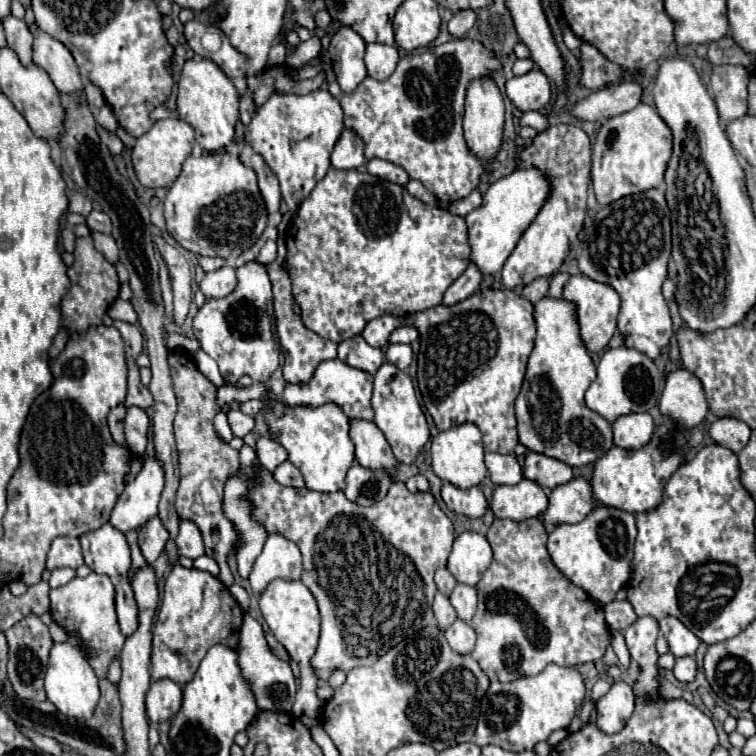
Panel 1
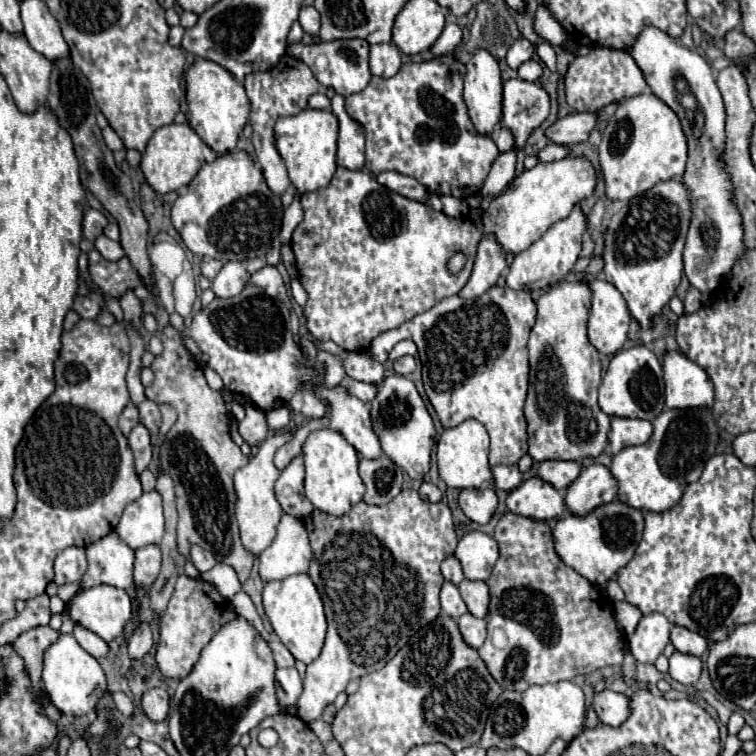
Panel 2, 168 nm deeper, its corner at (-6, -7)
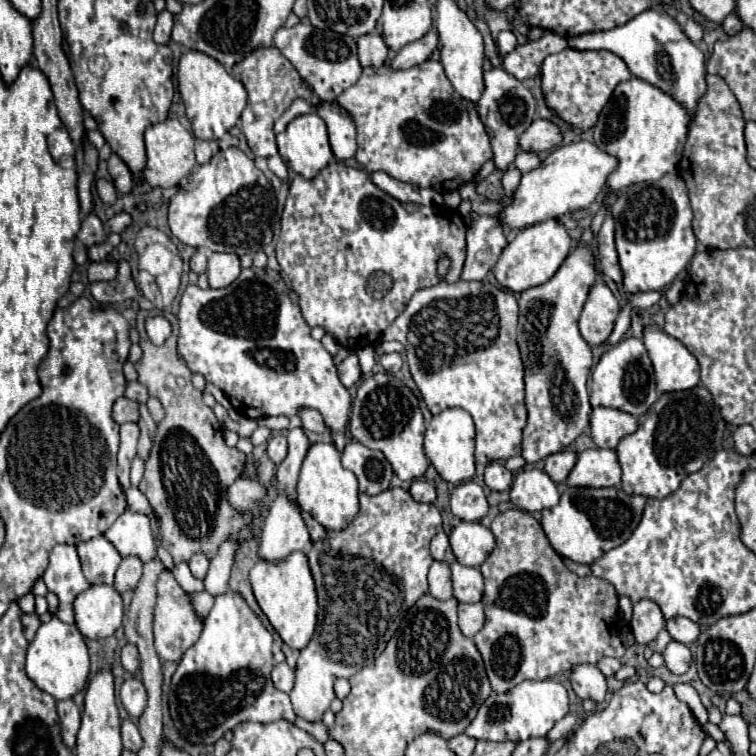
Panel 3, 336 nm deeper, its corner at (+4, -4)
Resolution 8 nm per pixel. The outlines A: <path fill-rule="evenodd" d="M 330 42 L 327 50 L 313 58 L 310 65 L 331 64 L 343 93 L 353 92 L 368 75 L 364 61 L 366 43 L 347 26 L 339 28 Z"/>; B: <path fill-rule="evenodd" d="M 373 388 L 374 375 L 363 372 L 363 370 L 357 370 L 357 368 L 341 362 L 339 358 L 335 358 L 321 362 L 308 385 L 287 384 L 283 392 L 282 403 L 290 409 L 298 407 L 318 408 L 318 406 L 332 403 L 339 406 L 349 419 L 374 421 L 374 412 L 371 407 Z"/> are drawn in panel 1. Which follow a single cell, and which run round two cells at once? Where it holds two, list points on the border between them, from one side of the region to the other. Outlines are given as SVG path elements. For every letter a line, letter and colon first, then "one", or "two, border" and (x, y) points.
A: one
B: one

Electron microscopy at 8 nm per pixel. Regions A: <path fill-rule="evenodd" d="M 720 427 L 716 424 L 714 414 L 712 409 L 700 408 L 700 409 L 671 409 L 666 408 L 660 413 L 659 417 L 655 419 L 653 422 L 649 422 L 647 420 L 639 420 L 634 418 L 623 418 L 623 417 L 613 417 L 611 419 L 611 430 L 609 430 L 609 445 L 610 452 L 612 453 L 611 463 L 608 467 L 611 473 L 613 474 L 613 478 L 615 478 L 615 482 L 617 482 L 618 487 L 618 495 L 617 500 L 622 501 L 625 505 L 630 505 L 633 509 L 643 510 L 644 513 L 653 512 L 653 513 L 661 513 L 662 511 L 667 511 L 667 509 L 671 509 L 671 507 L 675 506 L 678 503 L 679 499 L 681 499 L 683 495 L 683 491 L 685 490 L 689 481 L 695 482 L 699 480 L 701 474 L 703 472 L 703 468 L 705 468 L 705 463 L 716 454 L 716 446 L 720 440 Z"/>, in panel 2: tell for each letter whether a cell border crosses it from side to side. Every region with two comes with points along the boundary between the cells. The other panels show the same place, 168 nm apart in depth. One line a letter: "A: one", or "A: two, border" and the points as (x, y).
A: two, border (652, 422), (650, 436), (645, 442), (633, 446), (625, 446), (612, 454)

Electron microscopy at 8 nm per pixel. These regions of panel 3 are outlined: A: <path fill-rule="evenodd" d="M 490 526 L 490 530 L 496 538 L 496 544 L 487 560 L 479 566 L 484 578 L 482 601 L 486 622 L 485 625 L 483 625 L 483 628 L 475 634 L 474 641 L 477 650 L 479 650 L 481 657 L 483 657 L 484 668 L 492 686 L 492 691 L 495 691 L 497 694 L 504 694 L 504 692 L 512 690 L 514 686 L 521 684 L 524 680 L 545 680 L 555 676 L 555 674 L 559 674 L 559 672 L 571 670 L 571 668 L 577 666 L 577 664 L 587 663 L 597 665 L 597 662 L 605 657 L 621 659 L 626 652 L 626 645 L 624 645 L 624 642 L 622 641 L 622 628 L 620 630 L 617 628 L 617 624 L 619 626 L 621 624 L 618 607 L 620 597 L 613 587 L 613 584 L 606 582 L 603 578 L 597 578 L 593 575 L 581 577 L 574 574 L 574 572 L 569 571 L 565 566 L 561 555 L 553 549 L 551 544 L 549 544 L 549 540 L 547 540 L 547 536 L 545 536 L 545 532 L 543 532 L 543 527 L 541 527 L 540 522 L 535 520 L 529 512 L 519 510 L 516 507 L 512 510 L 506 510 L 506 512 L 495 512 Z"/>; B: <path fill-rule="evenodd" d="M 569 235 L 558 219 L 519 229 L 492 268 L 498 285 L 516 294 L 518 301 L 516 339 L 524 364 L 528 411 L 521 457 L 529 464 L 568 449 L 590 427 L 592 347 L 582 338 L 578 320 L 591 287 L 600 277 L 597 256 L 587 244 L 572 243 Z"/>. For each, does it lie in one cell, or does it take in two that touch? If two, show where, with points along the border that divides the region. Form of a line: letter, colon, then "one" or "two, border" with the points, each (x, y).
A: one
B: two, border (575, 244), (550, 278), (543, 283), (528, 287), (516, 295)

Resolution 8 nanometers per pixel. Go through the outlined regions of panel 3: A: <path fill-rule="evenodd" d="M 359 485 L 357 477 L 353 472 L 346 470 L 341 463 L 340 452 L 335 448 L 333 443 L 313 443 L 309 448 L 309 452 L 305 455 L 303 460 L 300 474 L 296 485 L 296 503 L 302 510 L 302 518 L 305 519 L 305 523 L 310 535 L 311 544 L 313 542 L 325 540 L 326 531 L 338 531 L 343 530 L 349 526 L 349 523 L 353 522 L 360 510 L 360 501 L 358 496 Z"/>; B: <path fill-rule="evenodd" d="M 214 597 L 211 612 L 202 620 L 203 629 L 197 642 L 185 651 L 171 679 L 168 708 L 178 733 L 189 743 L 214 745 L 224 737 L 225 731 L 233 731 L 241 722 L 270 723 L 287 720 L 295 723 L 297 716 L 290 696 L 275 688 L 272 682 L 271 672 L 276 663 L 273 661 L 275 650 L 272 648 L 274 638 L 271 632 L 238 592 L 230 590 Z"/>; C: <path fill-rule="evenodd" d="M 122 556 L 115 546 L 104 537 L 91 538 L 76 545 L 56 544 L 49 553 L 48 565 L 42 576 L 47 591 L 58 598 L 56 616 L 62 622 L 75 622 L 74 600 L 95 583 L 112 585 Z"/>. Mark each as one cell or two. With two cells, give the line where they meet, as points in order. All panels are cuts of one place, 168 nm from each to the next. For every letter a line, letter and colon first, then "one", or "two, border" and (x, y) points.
A: two, border (302, 511), (308, 513), (326, 530)
B: one
C: two, border (76, 545), (75, 549), (83, 575), (92, 584)

